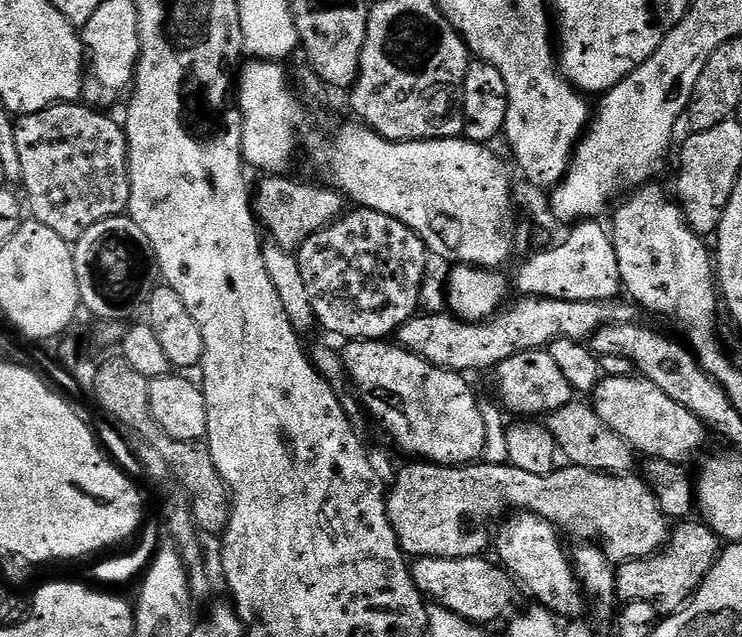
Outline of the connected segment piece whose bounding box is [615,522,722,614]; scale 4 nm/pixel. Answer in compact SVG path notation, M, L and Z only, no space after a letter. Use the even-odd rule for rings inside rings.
M680 522L669 535L667 544L645 560L627 560L615 569L616 595L621 601L650 602L661 614L671 614L688 603L722 551L721 537L703 522Z

